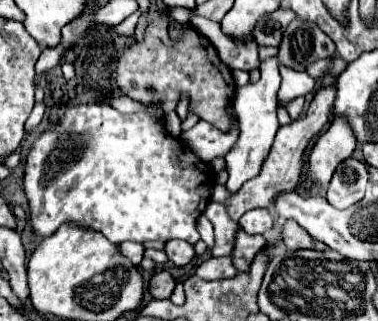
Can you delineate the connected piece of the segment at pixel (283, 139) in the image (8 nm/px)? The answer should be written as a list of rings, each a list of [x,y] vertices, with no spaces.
[[[323,85],[323,87],[315,93],[315,97],[313,97],[313,101],[311,101],[311,105],[309,105],[309,109],[307,109],[307,113],[305,113],[305,119],[297,119],[297,121],[293,121],[293,123],[289,123],[289,125],[279,127],[279,131],[277,131],[277,135],[275,135],[275,143],[273,143],[271,151],[269,151],[269,155],[267,155],[267,159],[265,159],[265,163],[263,163],[263,167],[261,167],[261,173],[259,173],[257,177],[249,179],[247,183],[243,183],[243,187],[241,187],[241,191],[237,191],[237,195],[229,195],[229,193],[225,191],[225,185],[219,185],[219,183],[213,185],[213,187],[211,187],[211,201],[225,203],[229,217],[231,217],[233,221],[239,221],[239,217],[241,217],[245,211],[249,211],[249,209],[269,207],[269,205],[273,203],[273,199],[275,199],[277,193],[297,189],[297,185],[299,185],[299,181],[301,181],[301,167],[303,167],[303,163],[305,163],[305,153],[303,153],[303,151],[307,149],[309,141],[311,141],[311,139],[323,129],[323,125],[329,121],[329,109],[333,107],[333,101],[335,101],[335,85]]]

